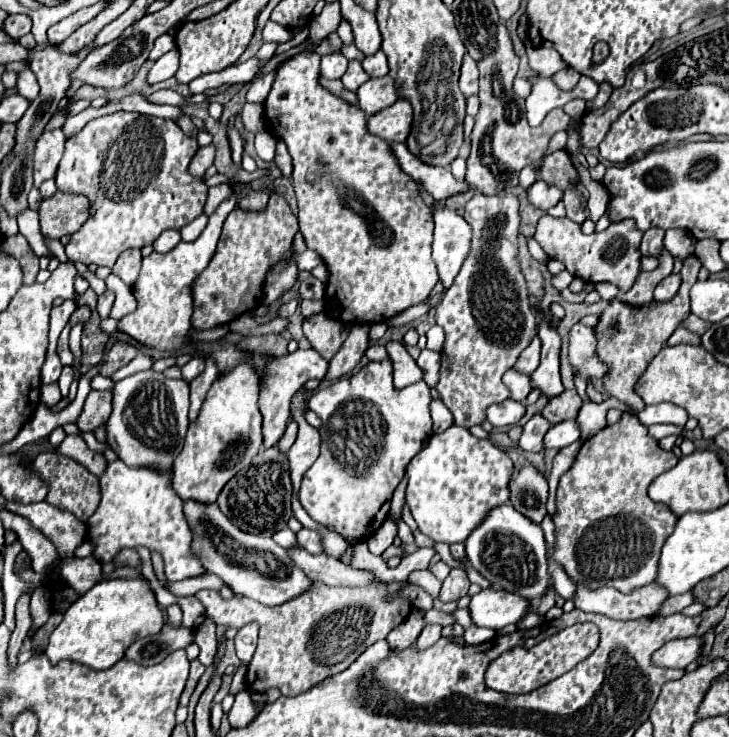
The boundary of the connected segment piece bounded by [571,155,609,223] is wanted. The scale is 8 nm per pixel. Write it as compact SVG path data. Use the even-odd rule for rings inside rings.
M571 155L571 159L581 178L582 184L589 192L587 201L588 209L590 209L589 215L596 223L605 212L609 200L609 193L604 186L591 178L589 170L579 163L576 156Z

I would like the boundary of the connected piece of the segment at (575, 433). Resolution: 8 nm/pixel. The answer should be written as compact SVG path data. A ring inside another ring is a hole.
M564 420L560 424L554 424L548 430L548 434L544 438L544 446L560 450L560 448L564 448L564 446L576 442L576 440L580 440L580 426L578 426L578 422L576 420Z

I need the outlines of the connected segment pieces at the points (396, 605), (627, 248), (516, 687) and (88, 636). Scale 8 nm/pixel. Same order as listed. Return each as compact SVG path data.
M380 580L372 582L370 586L356 586L356 588L342 588L342 586L324 586L322 582L312 582L312 586L292 598L292 602L284 602L280 606L260 606L258 602L252 602L250 598L238 598L232 596L230 600L222 600L222 596L216 590L200 590L196 592L198 600L204 604L208 618L212 618L216 624L230 626L230 628L242 628L248 622L256 620L260 622L260 638L258 648L254 652L254 658L246 672L246 684L250 692L266 692L268 688L280 688L282 696L298 696L312 686L320 684L324 678L330 678L342 670L346 670L370 644L376 640L382 640L388 636L392 628L396 628L408 614L412 612L412 602L406 598L392 598L386 600L390 594L398 594L406 582L392 582L386 586L380 586Z
M542 216L534 238L550 260L560 260L572 276L582 278L584 282L590 284L610 282L616 284L622 292L628 292L640 272L642 254L638 246L642 240L642 232L636 228L636 222L632 222L632 218L610 224L602 234L594 232L586 236L580 232L580 224L570 222L566 216L564 218Z
M582 622L582 624L574 624L570 628L564 628L548 638L544 638L542 642L538 642L532 648L522 648L522 646L514 646L512 650L506 650L504 654L500 654L500 658L496 658L488 670L486 670L486 686L496 690L496 692L504 692L504 694L528 694L544 684L548 684L550 680L556 680L558 676L562 676L564 672L572 670L578 662L582 662L586 656L590 656L596 646L598 646L598 630L592 622Z
M120 578L98 582L80 596L66 612L64 620L50 634L46 656L50 662L72 660L94 670L106 670L124 658L124 652L138 638L156 634L164 626L164 614L146 578Z

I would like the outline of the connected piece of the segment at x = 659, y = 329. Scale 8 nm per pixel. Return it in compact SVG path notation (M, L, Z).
M690 256L684 266L682 266L682 286L678 294L670 302L656 302L646 308L630 308L622 304L620 300L610 302L610 306L604 310L600 316L600 322L596 326L596 336L598 336L598 356L602 362L606 362L612 372L604 378L606 390L610 396L616 396L618 400L630 404L634 412L638 414L646 404L640 400L640 396L634 394L634 384L640 378L640 374L646 370L648 362L662 350L670 334L680 326L680 322L690 314L690 302L688 302L688 292L692 284L696 282L698 270L700 270L700 260L696 256Z

